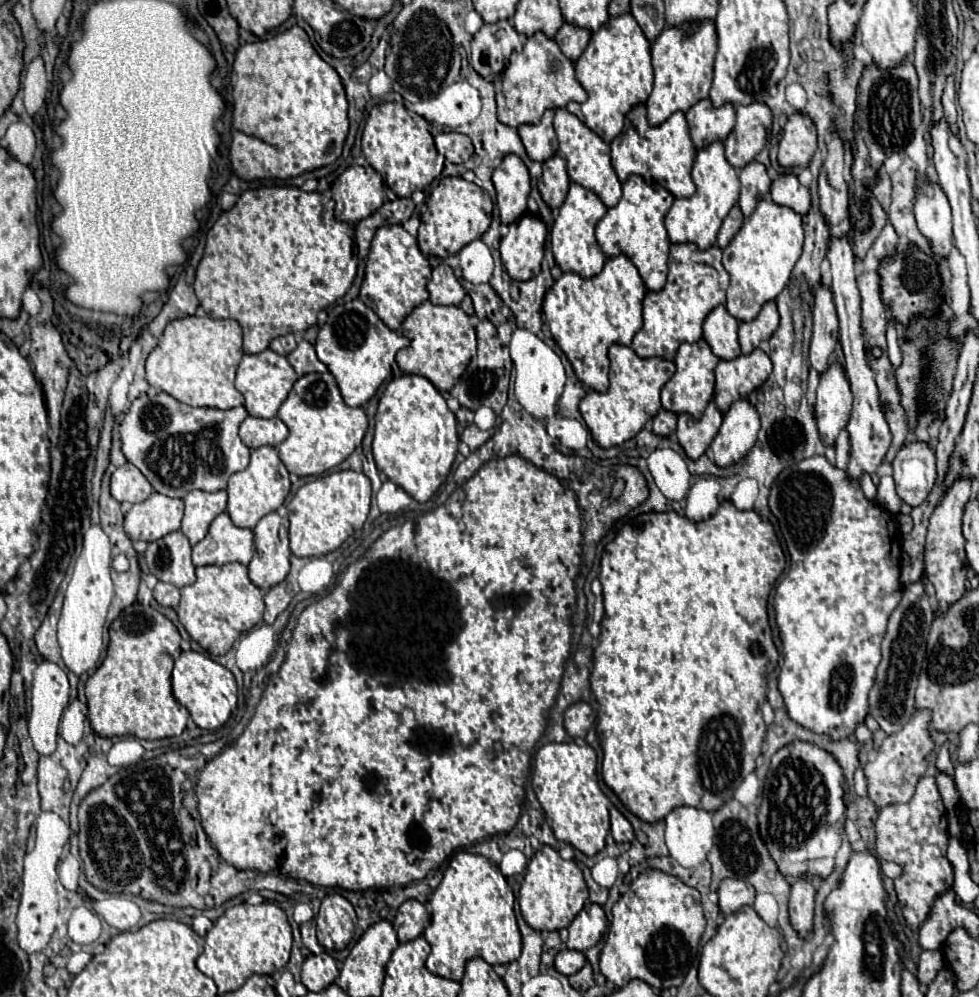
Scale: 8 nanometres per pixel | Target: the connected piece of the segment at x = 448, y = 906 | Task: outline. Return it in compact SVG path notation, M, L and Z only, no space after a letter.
M467 851L457 853L449 863L449 867L443 875L443 881L433 891L433 895L427 903L429 911L431 911L430 924L423 934L426 941L431 945L431 953L429 953L429 959L427 959L427 969L431 973L439 975L439 977L461 981L465 963L473 957L481 957L489 965L515 961L521 955L521 933L519 933L515 917L515 901L514 892L507 879L501 875L501 871L495 865L489 863L489 859L485 859L483 855L467 853Z

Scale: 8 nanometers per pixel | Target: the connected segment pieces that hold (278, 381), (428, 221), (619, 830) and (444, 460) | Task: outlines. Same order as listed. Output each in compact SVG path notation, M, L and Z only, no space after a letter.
M265 349L265 351L255 353L255 355L243 355L239 369L237 369L235 389L245 397L245 409L249 415L271 419L277 415L277 409L287 399L295 381L297 381L297 373L289 365L287 357L273 353L271 349Z
M463 177L441 179L427 199L427 211L421 215L421 227L417 237L421 253L447 257L463 249L469 241L479 239L489 229L492 218L493 202L487 196L490 198L481 187L465 181Z
M611 807L611 835L617 843L633 841L633 827L617 807Z
M421 375L395 377L383 391L375 415L373 457L395 485L401 485L415 501L425 503L445 481L459 449L457 419L443 395Z

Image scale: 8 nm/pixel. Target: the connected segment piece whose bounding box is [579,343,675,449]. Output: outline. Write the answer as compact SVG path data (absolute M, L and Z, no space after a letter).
M611 345L609 347L609 361L611 361L611 375L609 375L609 389L605 393L591 391L581 399L579 413L583 421L587 423L593 439L601 447L613 447L621 445L627 439L633 439L659 409L661 409L661 387L669 377L673 375L675 363L661 359L661 357L649 357L641 359L635 355L635 351L627 345Z

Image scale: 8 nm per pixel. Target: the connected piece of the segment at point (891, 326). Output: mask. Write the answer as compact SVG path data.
M887 319L887 355L891 365L897 369L901 367L901 347L899 347L899 331L895 329L895 321Z

